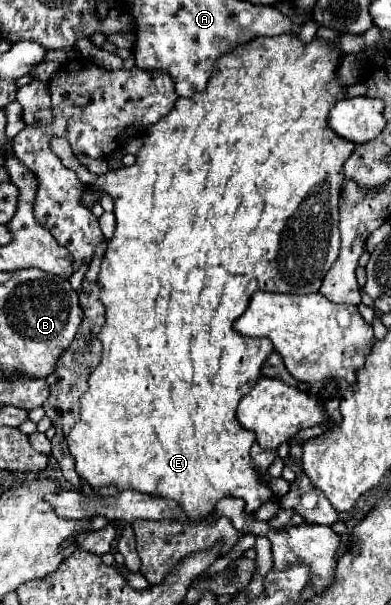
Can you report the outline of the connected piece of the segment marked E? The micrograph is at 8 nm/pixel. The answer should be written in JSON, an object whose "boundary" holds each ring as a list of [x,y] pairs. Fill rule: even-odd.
{"boundary":[[[279,35],[279,37],[269,37],[269,39],[255,39],[231,55],[223,55],[217,63],[215,75],[211,75],[209,85],[205,91],[193,97],[179,97],[177,107],[173,107],[171,115],[167,119],[155,123],[151,131],[145,133],[143,137],[143,149],[137,153],[137,161],[131,167],[121,167],[117,171],[109,171],[105,175],[91,175],[87,167],[75,165],[73,169],[79,171],[79,177],[93,185],[93,189],[105,189],[115,199],[115,217],[117,217],[117,227],[107,243],[107,251],[103,255],[103,263],[99,269],[99,301],[105,307],[105,325],[101,327],[99,341],[103,345],[101,351],[101,361],[89,375],[89,387],[81,395],[81,419],[79,423],[71,429],[67,435],[67,445],[69,451],[77,463],[77,475],[85,479],[95,493],[99,493],[105,487],[115,487],[117,491],[133,489],[141,491],[147,495],[155,497],[165,497],[171,501],[177,501],[177,505],[183,509],[187,521],[179,519],[159,519],[159,521],[149,521],[149,519],[135,519],[131,523],[135,539],[137,539],[137,553],[141,557],[141,575],[151,583],[159,585],[163,579],[171,573],[173,567],[177,567],[187,555],[195,551],[207,551],[213,549],[217,543],[221,545],[219,555],[227,557],[231,549],[239,541],[239,531],[231,525],[227,517],[213,517],[215,505],[223,497],[239,497],[245,501],[245,513],[253,513],[257,507],[261,507],[265,501],[273,497],[273,491],[269,485],[261,479],[259,471],[255,471],[255,463],[249,455],[251,445],[255,441],[255,435],[251,431],[245,431],[237,419],[235,411],[241,401],[241,397],[257,383],[261,377],[261,367],[267,361],[267,357],[273,351],[273,345],[269,339],[245,339],[233,329],[235,319],[239,319],[247,305],[249,299],[255,291],[275,291],[275,293],[315,293],[321,287],[321,281],[325,273],[331,269],[333,261],[339,255],[339,191],[341,191],[341,181],[345,179],[343,175],[343,163],[355,149],[351,141],[339,139],[329,127],[327,127],[327,115],[329,109],[343,99],[345,87],[337,81],[335,69],[339,65],[341,53],[339,49],[329,47],[321,39],[313,39],[311,43],[299,41],[299,37],[293,35]],[[289,221],[289,253],[287,253],[287,235],[285,227]]]}

